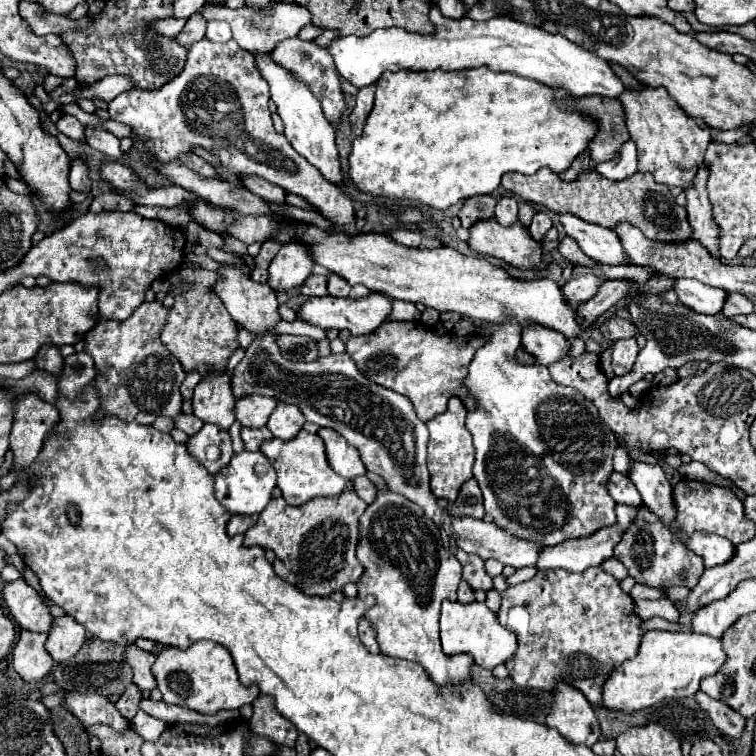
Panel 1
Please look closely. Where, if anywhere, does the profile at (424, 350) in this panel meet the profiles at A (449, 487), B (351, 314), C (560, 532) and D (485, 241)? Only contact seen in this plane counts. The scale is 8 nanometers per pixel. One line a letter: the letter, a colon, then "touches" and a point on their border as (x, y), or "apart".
A: touches (446, 407)
B: touches (361, 334)
C: touches (468, 371)
D: apart

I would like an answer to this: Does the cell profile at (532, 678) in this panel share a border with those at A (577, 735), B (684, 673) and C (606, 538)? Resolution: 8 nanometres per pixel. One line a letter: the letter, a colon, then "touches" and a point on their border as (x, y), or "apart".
A: touches (575, 689)
B: touches (617, 667)
C: touches (567, 569)

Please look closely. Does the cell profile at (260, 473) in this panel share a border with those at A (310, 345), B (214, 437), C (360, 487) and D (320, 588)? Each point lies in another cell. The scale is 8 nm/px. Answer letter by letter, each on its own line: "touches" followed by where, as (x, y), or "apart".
A: apart
B: touches (225, 465)
C: apart
D: touches (265, 507)

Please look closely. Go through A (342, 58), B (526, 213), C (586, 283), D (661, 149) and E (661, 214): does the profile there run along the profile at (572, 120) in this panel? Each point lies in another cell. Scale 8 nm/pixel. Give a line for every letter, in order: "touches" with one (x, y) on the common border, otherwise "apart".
A: touches (478, 67)
B: apart
C: apart
D: apart
E: touches (528, 174)

